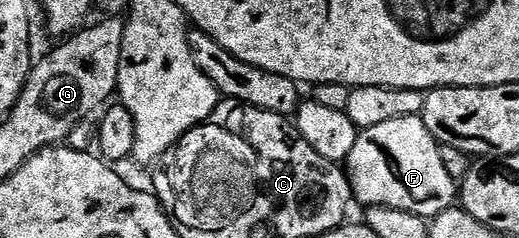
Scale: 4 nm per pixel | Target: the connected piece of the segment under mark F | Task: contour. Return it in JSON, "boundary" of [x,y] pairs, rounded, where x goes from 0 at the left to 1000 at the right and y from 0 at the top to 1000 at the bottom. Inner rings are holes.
{"boundary":[[[803,479],[692,546],[663,710],[674,752],[680,845],[697,849],[699,870],[763,874],[771,891],[794,891],[794,908],[834,924],[848,891],[869,878],[886,815],[884,769],[863,739],[848,672],[848,601]]]}

